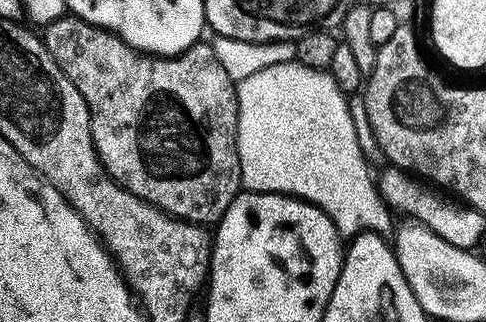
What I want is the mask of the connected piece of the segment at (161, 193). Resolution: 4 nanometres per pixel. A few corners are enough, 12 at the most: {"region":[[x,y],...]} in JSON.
{"region":[[74,16],[47,51],[111,179],[194,226],[245,187],[211,44],[142,54]]}

